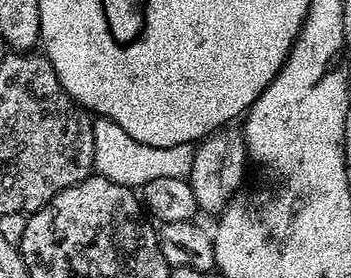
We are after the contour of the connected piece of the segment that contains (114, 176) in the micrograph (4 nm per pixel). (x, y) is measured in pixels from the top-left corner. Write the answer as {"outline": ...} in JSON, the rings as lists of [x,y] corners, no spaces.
{"outline":[[[93,118],[93,135],[95,136],[95,160],[93,168],[98,178],[106,178],[115,184],[130,188],[140,188],[151,180],[160,180],[163,176],[188,178],[193,163],[192,145],[172,146],[171,148],[151,148],[151,144],[139,144],[135,136],[127,136],[115,120]]]}

